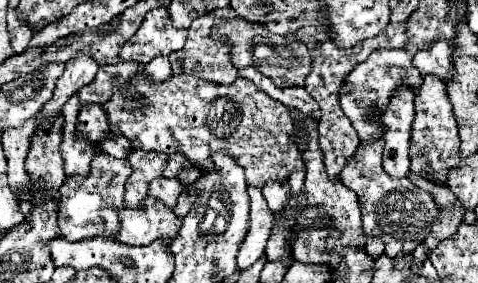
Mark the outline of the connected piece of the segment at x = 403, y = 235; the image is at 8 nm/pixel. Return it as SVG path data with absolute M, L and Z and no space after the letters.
M383 138L361 142L351 162L341 172L341 180L351 188L361 202L361 220L367 236L379 236L385 242L385 254L395 258L397 254L411 254L415 246L429 234L431 222L437 218L437 206L433 196L417 188L409 178L389 178L381 166Z

